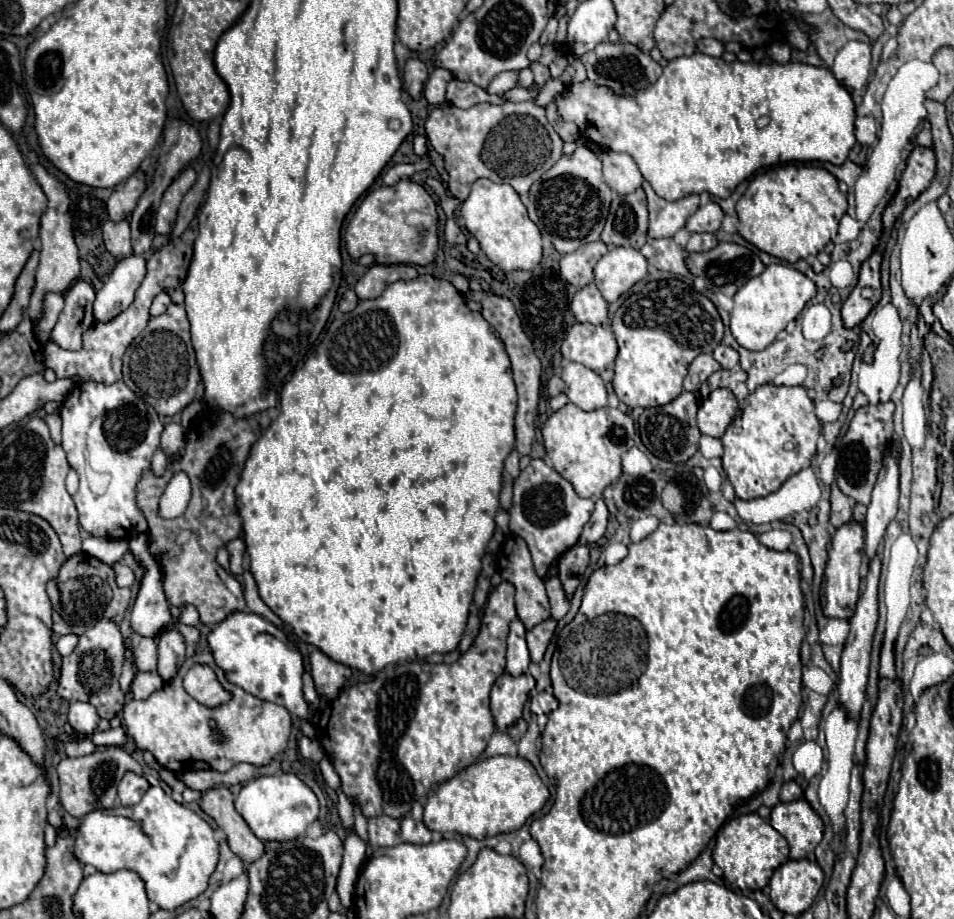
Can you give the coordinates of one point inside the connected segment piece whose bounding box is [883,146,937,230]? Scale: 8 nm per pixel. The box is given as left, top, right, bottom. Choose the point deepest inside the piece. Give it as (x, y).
(920, 170)

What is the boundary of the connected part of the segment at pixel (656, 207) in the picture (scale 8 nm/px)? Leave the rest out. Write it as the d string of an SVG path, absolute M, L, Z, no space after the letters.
M643 182L649 208L649 236L651 238L669 238L681 230L687 218L697 210L699 196L691 194L677 202L667 202L655 194L649 182Z

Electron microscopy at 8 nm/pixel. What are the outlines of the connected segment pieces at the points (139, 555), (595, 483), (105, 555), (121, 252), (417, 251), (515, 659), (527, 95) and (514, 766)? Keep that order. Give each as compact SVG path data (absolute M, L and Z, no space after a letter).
M147 534L131 538L129 550L133 552L135 560L145 570L135 604L131 608L131 628L139 636L155 638L171 622L169 604L167 604L165 592L163 592L161 566L157 562L157 558L151 556L151 552L149 552Z
M567 404L553 412L543 426L543 442L553 468L573 484L581 498L601 496L603 490L621 476L621 456L635 446L635 422L617 408L585 412Z
M87 538L83 540L83 550L95 558L99 558L105 564L119 562L123 554L127 552L127 542L125 540L105 540L105 538Z
M107 220L103 224L103 242L105 242L105 248L115 258L131 256L133 248L131 248L131 236L129 236L129 222L127 220L121 220L121 222Z
M401 178L395 186L371 190L361 200L345 230L345 242L351 258L361 258L363 254L371 252L375 254L379 264L425 266L435 260L435 250L439 242L437 206L421 184L415 184L409 178Z
M521 620L511 622L509 638L507 638L507 666L505 672L509 676L521 676L527 672L531 660L529 660L529 650L525 642L525 626Z
M515 84L511 90L507 90L503 94L505 100L509 102L523 102L523 100L533 100L537 96L537 84L531 84L529 88L523 88L519 84Z
M493 756L463 768L451 780L435 786L427 798L423 822L429 830L455 830L463 836L483 840L487 836L519 830L531 814L545 806L547 798L549 790L529 760L521 756Z

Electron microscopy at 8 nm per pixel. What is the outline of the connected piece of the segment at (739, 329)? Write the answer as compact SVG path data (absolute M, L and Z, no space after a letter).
M783 264L767 266L759 276L747 280L733 296L735 308L731 312L731 332L735 340L747 350L765 350L777 334L799 316L815 292L815 284L803 272Z

